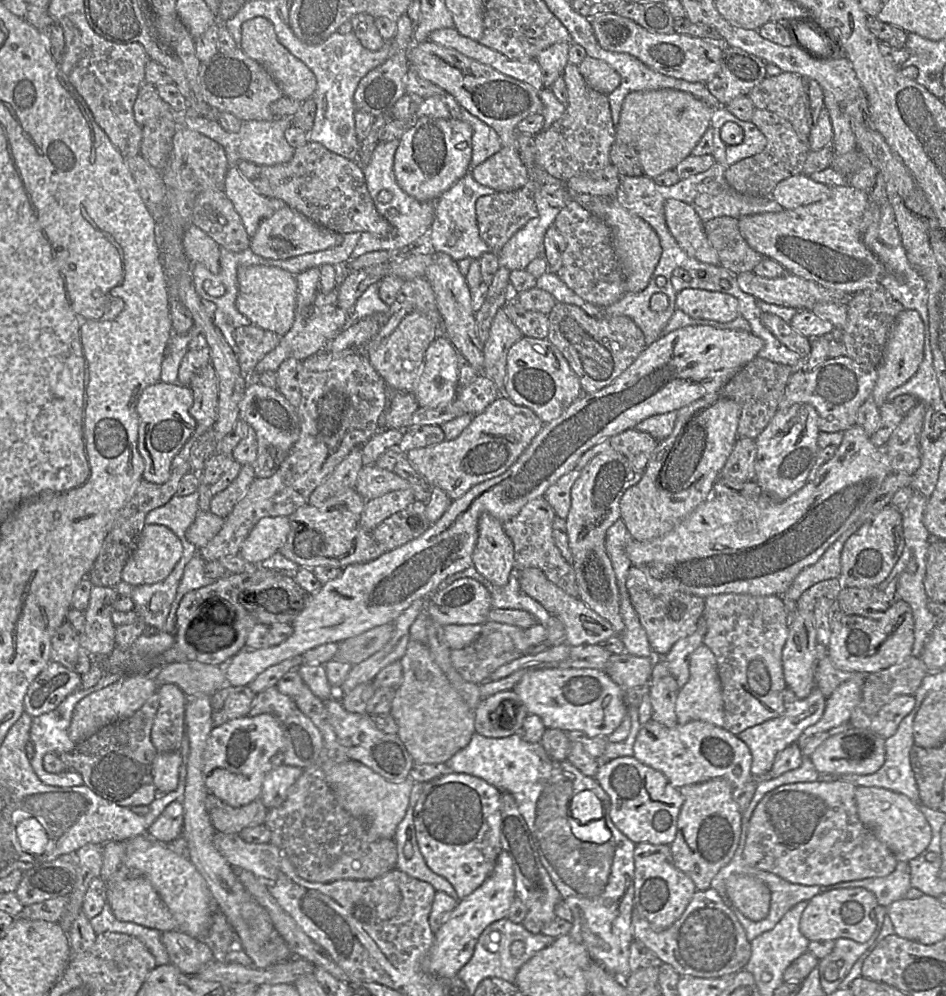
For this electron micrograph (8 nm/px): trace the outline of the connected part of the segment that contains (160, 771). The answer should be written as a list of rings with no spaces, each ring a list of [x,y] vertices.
[[[180,751],[158,753],[153,763],[153,779],[158,792],[177,789],[184,758]]]

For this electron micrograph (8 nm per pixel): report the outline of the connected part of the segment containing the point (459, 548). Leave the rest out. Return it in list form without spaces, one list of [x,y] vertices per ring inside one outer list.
[[[686,326],[686,327],[674,330],[668,334],[662,335],[653,344],[648,346],[639,355],[639,357],[610,385],[602,388],[601,390],[595,393],[581,395],[581,397],[576,401],[574,401],[561,416],[559,416],[557,419],[549,423],[544,424],[541,431],[533,438],[529,446],[525,449],[525,451],[519,456],[519,458],[515,461],[515,463],[506,472],[504,472],[503,474],[497,477],[486,480],[478,485],[475,485],[468,492],[466,492],[462,497],[451,501],[449,507],[447,508],[445,513],[441,516],[441,518],[437,520],[434,524],[431,524],[431,526],[421,536],[413,539],[412,541],[406,543],[403,546],[400,546],[396,549],[385,552],[375,560],[372,560],[367,563],[350,564],[344,567],[340,577],[334,580],[328,581],[321,587],[319,592],[315,594],[311,594],[309,602],[291,622],[293,633],[285,641],[283,641],[279,645],[263,648],[263,649],[244,649],[244,650],[241,650],[239,653],[237,653],[235,656],[233,656],[223,666],[225,675],[230,685],[231,686],[242,686],[242,685],[248,686],[251,681],[253,681],[259,674],[261,674],[267,668],[273,665],[276,665],[286,659],[293,658],[293,657],[301,657],[306,651],[311,650],[322,644],[340,643],[343,640],[357,636],[376,626],[380,626],[387,623],[393,624],[395,619],[404,610],[406,610],[415,600],[418,600],[418,599],[428,600],[428,598],[431,595],[433,595],[436,591],[442,588],[442,584],[447,577],[455,573],[464,571],[467,568],[473,566],[472,555],[478,539],[478,522],[482,514],[484,513],[490,514],[495,518],[497,518],[501,523],[504,523],[505,521],[510,520],[511,518],[518,515],[521,509],[528,502],[530,502],[535,498],[543,497],[546,490],[550,486],[552,486],[554,483],[556,483],[559,478],[561,478],[564,474],[575,469],[580,457],[591,447],[593,447],[594,445],[598,444],[599,442],[602,442],[603,440],[609,437],[615,436],[628,429],[632,429],[636,427],[638,423],[640,423],[646,418],[649,418],[651,416],[658,415],[658,414],[665,414],[671,411],[679,411],[681,408],[689,405],[690,403],[708,394],[719,393],[719,391],[723,388],[723,386],[726,383],[728,383],[746,364],[748,364],[751,360],[753,360],[758,355],[759,351],[763,348],[763,346],[764,346],[764,341],[761,338],[755,336],[752,332],[747,332],[743,330],[718,329],[712,326]]]

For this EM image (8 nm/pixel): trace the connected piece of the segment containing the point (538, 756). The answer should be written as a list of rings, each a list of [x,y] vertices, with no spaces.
[[[474,733],[469,744],[453,755],[447,765],[452,772],[481,778],[514,797],[527,823],[534,850],[572,912],[572,928],[568,936],[585,947],[591,958],[615,977],[626,979],[631,974],[629,948],[633,941],[631,921],[636,844],[612,822],[610,798],[595,777],[585,776],[567,760],[554,760],[541,743],[527,742],[518,734],[490,738]]]

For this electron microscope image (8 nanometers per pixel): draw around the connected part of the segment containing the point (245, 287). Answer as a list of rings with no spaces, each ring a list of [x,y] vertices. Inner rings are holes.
[[[242,265],[237,272],[239,292],[236,299],[238,311],[252,324],[280,337],[291,329],[295,319],[297,282],[295,275],[274,266]]]

